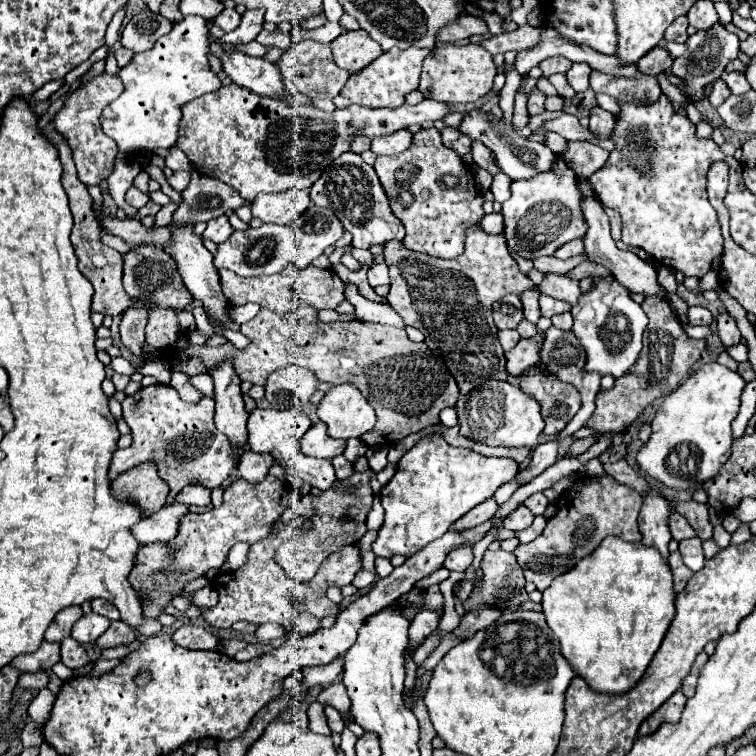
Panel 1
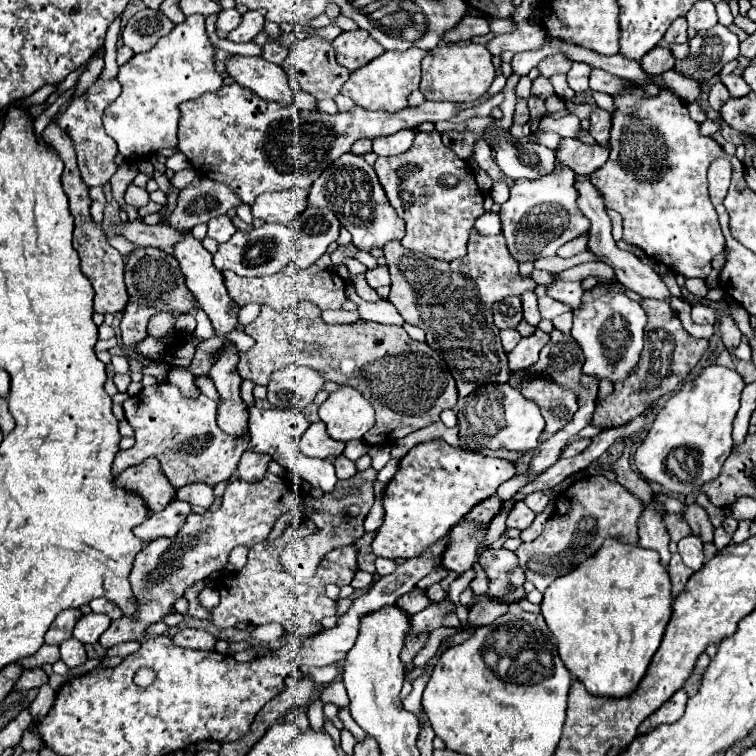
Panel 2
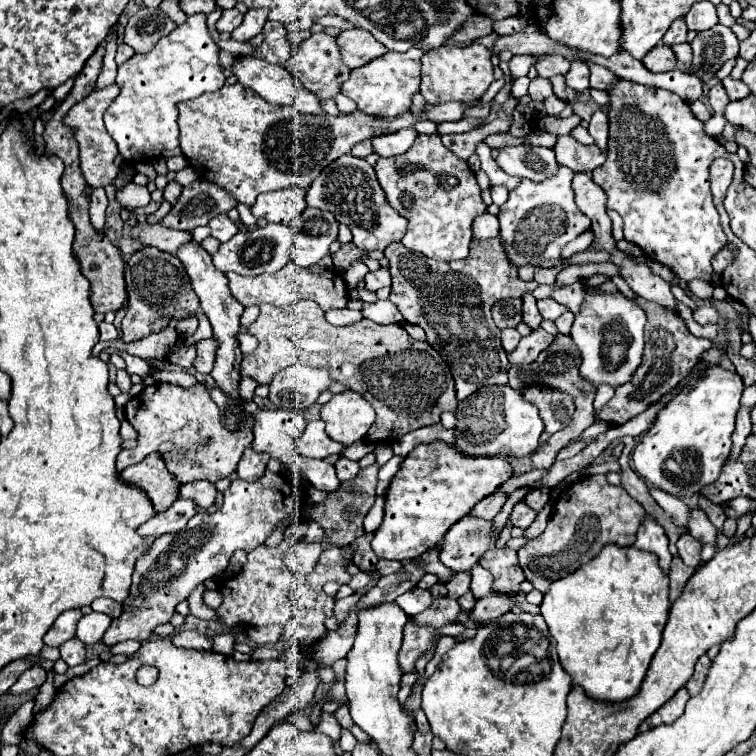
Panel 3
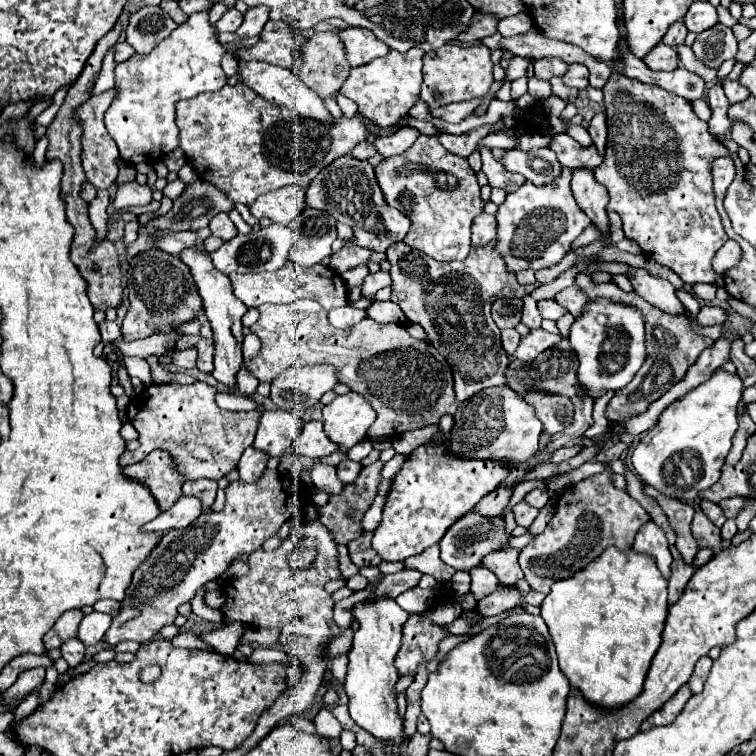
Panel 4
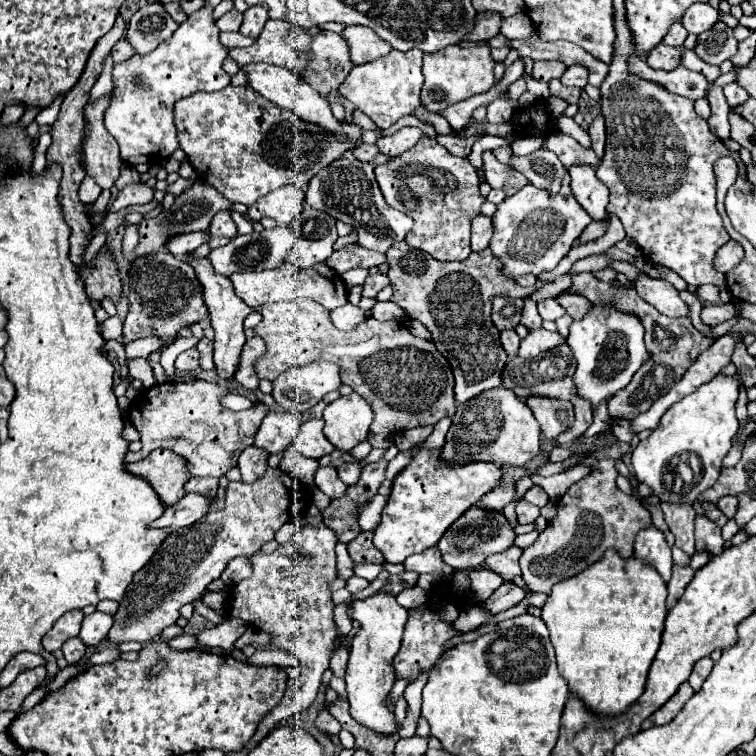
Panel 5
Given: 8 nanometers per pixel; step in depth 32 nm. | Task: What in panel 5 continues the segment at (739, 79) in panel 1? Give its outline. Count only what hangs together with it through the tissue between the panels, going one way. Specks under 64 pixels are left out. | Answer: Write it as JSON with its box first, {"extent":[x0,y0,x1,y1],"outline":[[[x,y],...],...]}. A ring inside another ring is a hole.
{"extent":[724,82,748,108],"outline":[[[736,82],[724,86],[724,96],[726,96],[726,100],[728,100],[728,104],[730,104],[732,108],[742,106],[742,104],[748,100],[748,92],[744,92]]]}

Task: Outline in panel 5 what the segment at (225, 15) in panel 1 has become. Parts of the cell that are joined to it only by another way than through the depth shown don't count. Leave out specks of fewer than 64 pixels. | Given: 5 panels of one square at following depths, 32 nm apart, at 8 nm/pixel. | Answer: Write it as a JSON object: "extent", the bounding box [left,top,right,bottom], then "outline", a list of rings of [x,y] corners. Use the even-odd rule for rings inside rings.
{"extent":[216,8,242,32],"outline":[[[234,8],[234,10],[226,12],[224,16],[220,16],[220,18],[216,20],[216,24],[218,24],[218,28],[220,28],[222,32],[236,32],[236,30],[240,30],[242,14]]]}

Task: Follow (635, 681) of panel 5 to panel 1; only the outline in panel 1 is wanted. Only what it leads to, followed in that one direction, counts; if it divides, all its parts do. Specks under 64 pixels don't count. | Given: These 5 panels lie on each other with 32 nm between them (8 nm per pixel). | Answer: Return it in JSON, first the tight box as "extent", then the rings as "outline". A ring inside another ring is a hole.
{"extent":[542,536,674,694],"outline":[[[608,536],[608,540],[602,540],[600,548],[596,548],[596,552],[592,552],[592,556],[586,556],[584,560],[580,560],[580,564],[576,564],[576,568],[572,568],[572,572],[566,572],[564,576],[556,576],[556,580],[544,590],[544,598],[542,598],[542,612],[546,616],[546,622],[550,626],[550,630],[554,632],[554,636],[560,642],[560,652],[562,656],[568,660],[568,664],[572,666],[574,674],[580,676],[588,688],[592,688],[594,692],[600,694],[626,694],[630,692],[638,680],[644,676],[652,656],[656,654],[656,650],[660,648],[660,642],[668,630],[668,624],[672,622],[674,616],[674,590],[672,590],[672,572],[668,568],[668,564],[662,560],[660,552],[656,552],[656,548],[644,548],[642,544],[628,544],[624,540],[616,540],[614,536]]]}

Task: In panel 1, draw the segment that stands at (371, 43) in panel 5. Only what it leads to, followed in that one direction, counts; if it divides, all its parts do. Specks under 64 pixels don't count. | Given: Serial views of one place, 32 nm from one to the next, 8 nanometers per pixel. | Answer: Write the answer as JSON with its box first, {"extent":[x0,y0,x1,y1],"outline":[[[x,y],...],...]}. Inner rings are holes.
{"extent":[330,30,382,74],"outline":[[[364,30],[342,32],[336,40],[332,40],[330,46],[334,52],[336,64],[348,70],[350,74],[362,70],[382,54],[380,44],[376,44],[376,40],[372,40]]]}

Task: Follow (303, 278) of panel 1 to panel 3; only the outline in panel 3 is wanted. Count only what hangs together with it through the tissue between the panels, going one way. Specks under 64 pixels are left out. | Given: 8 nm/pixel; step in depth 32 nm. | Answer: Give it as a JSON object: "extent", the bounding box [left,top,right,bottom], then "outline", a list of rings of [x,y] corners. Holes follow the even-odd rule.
{"extent":[226,262,348,310],"outline":[[[288,262],[282,270],[278,270],[274,274],[240,276],[236,272],[228,272],[226,276],[230,280],[230,290],[232,290],[234,298],[240,300],[240,304],[244,304],[244,306],[252,306],[252,304],[260,306],[262,302],[268,302],[268,304],[274,304],[274,306],[288,306],[288,304],[292,304],[296,300],[302,300],[302,298],[308,298],[308,300],[318,302],[324,310],[344,308],[348,304],[348,288],[346,288],[346,282],[334,270],[330,270],[330,278],[326,278],[318,270],[300,268],[298,264]]]}

